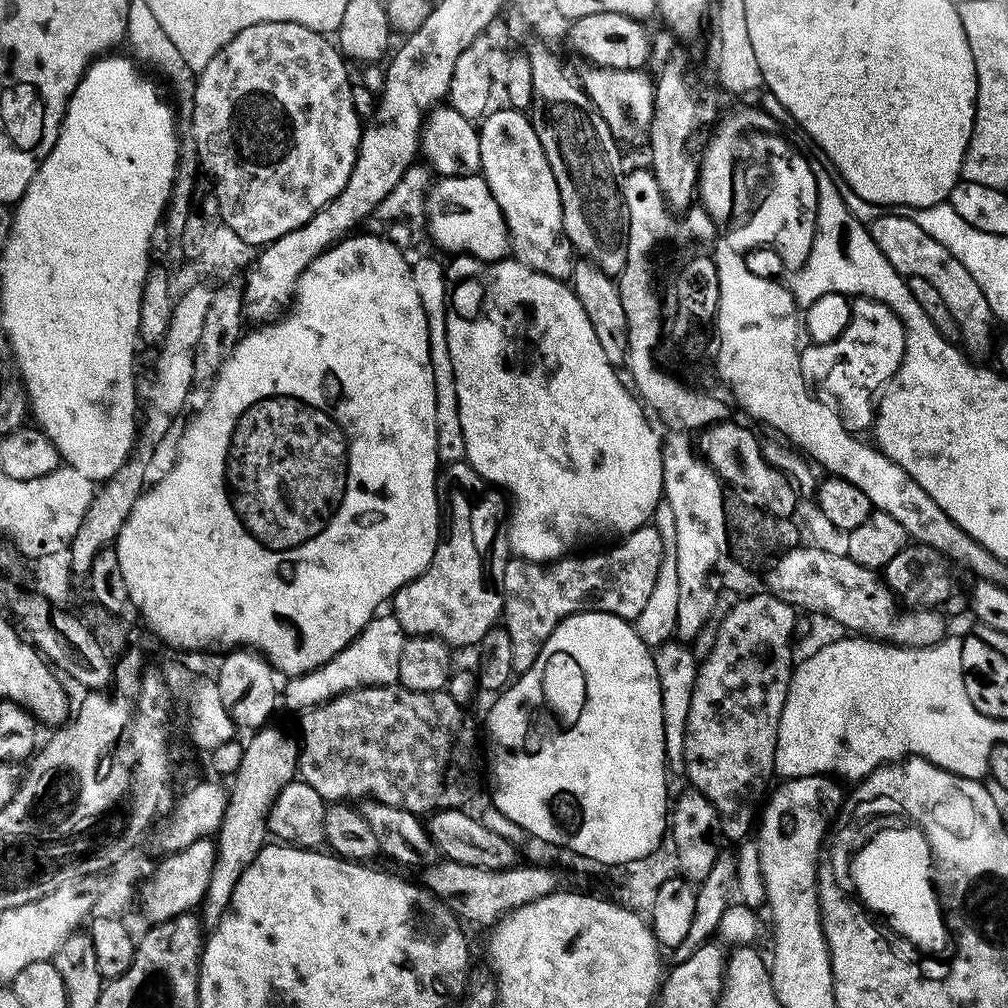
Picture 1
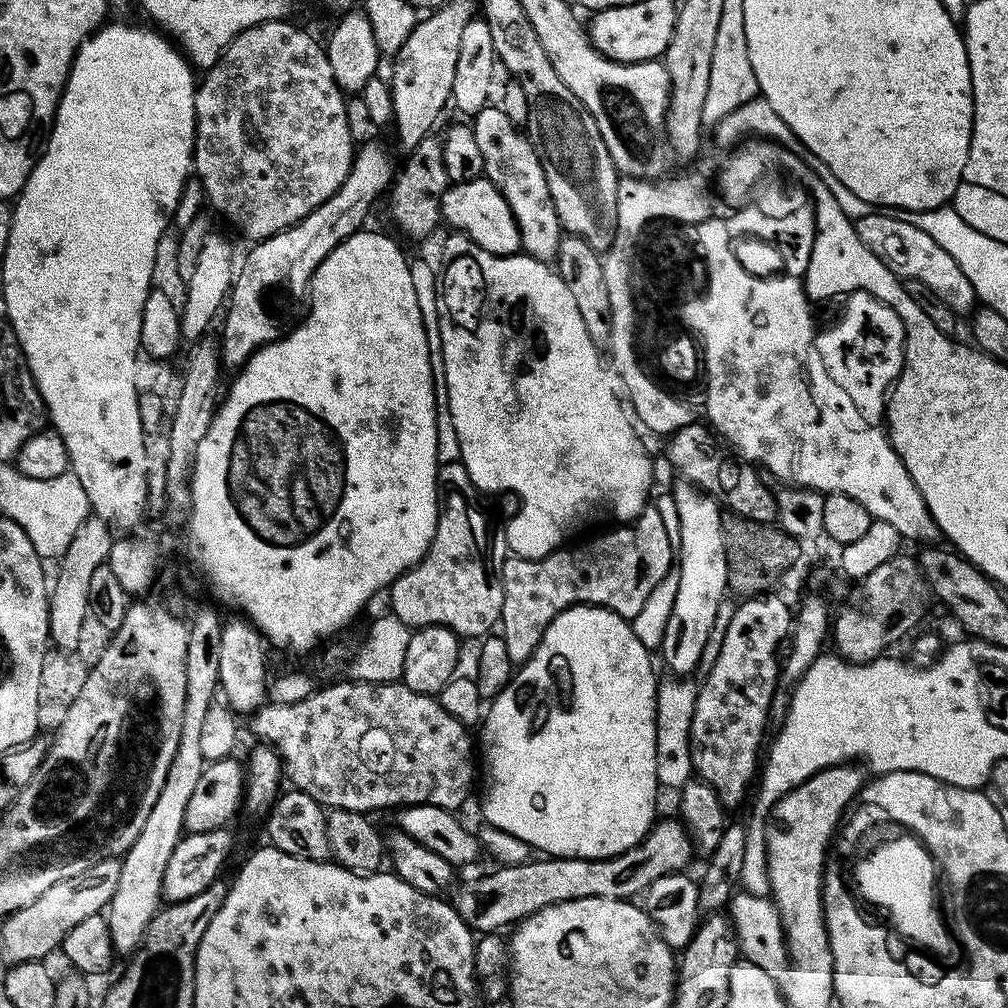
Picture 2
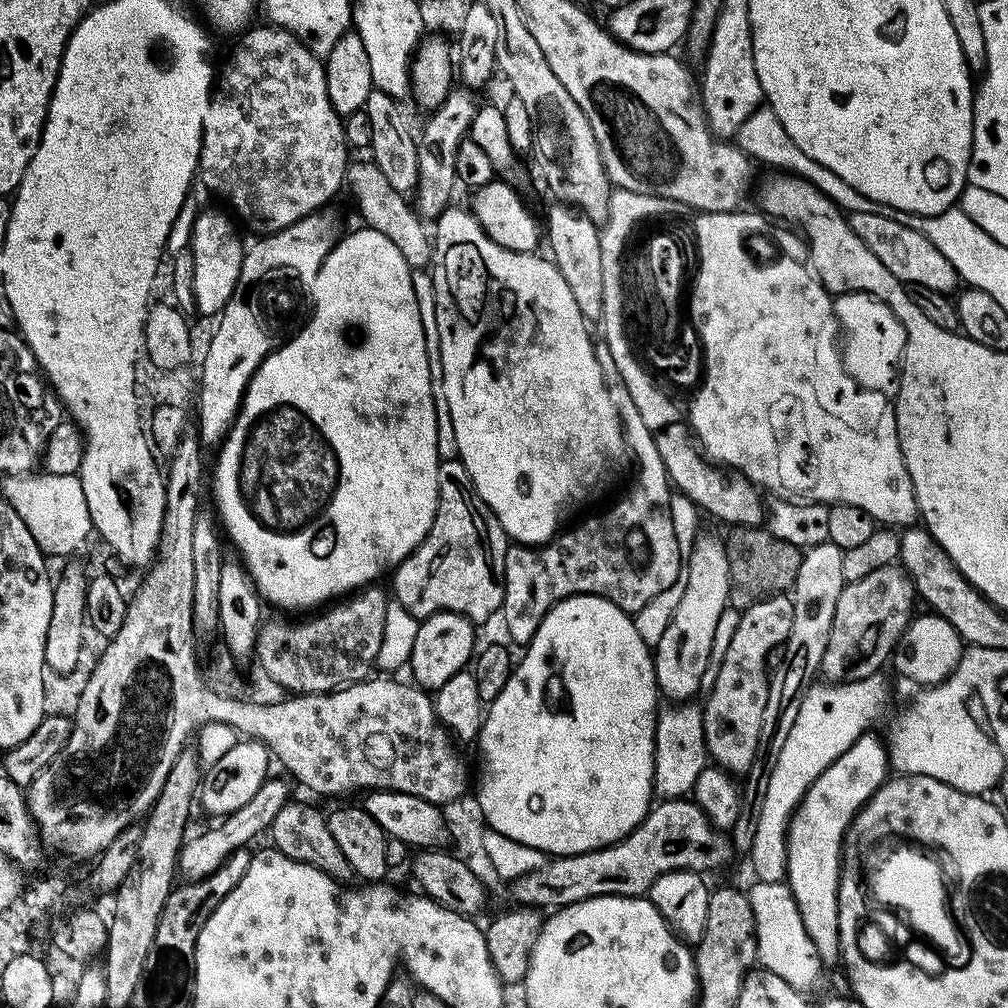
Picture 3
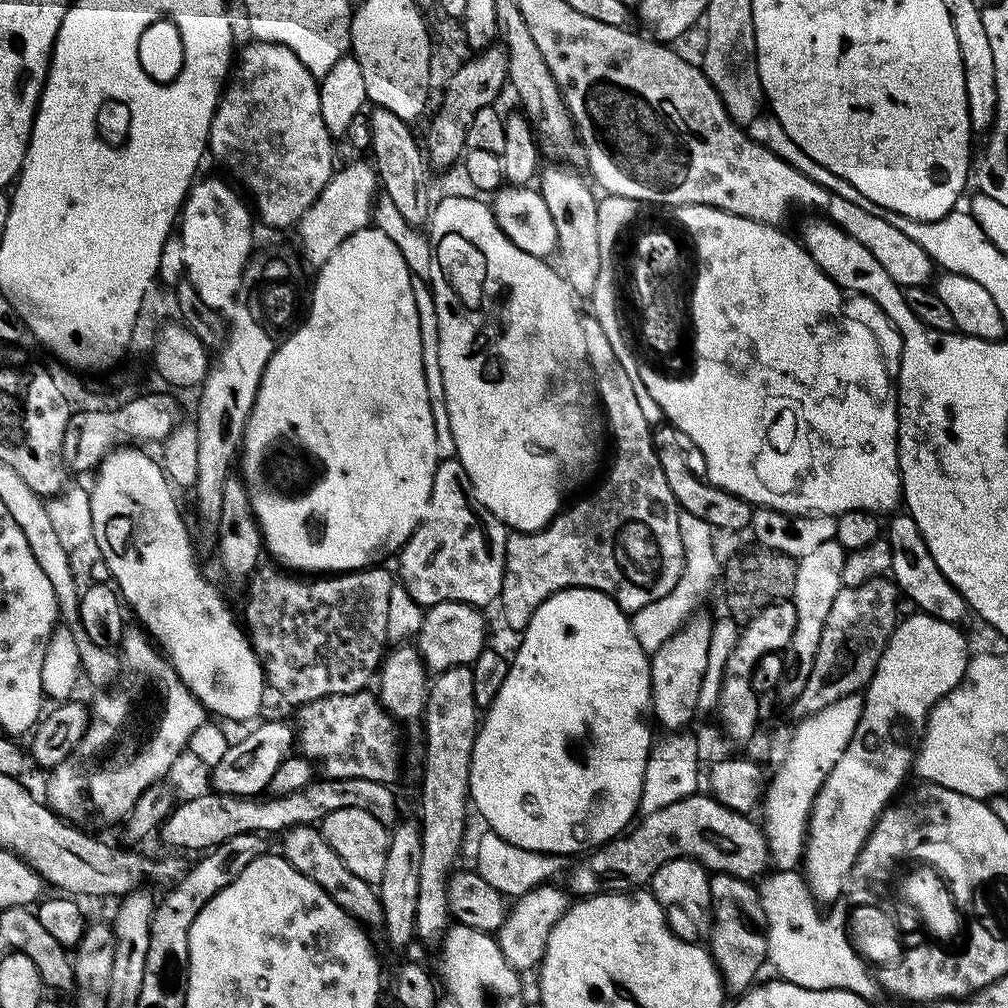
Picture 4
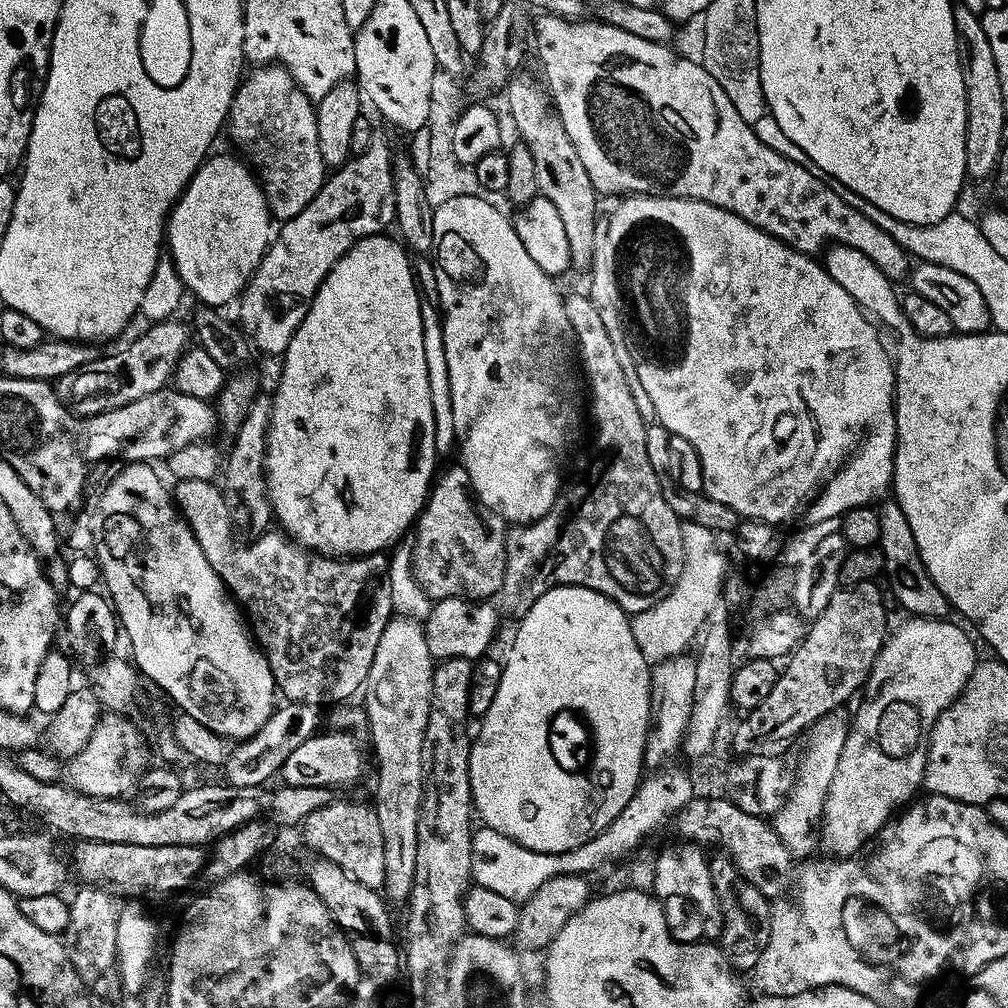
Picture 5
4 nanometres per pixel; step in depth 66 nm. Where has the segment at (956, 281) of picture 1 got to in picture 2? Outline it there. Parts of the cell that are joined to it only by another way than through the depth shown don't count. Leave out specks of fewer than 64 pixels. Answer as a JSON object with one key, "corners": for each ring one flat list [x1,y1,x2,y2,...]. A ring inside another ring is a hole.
{"corners":[[873,210,865,216,857,216,854,220,858,238,867,246,873,254,887,266,901,281,917,280,930,286,946,306,956,313,957,317,964,318,977,307,978,301,974,286,970,286,970,278,962,274,962,266,926,234,926,230,918,230,910,222,902,222,902,218,890,218,887,211]]}

